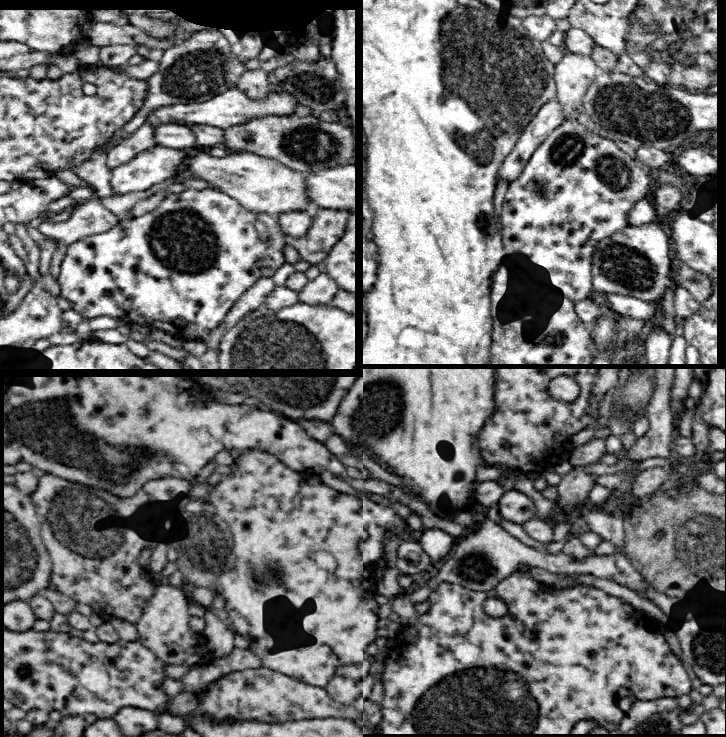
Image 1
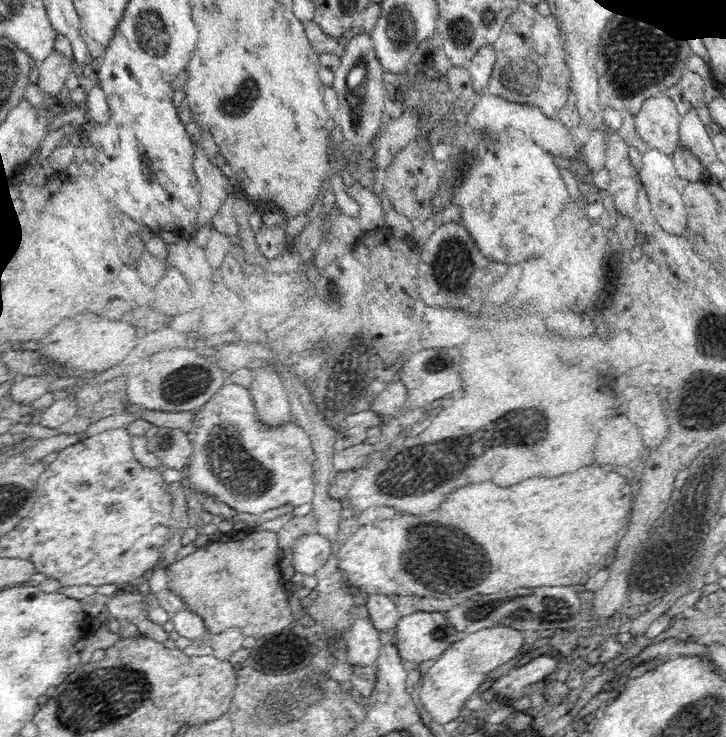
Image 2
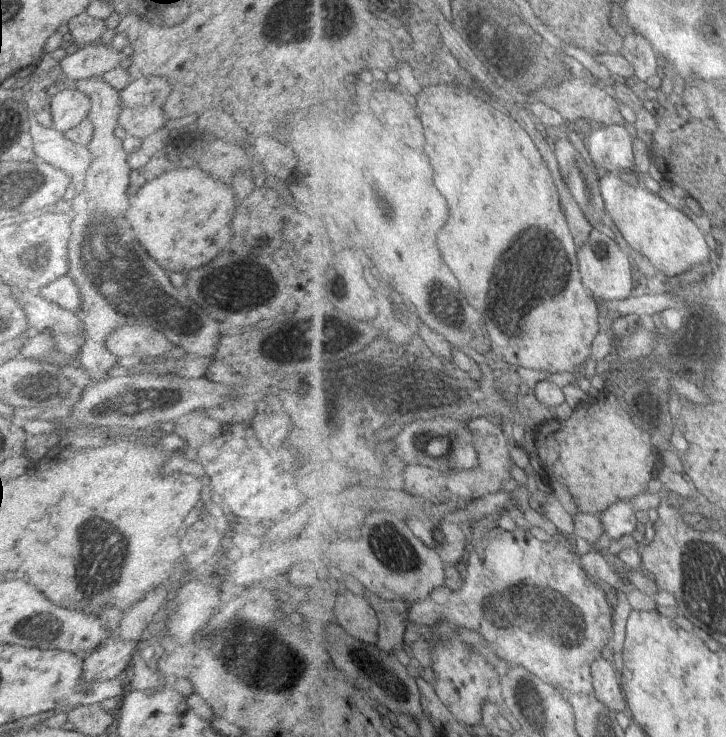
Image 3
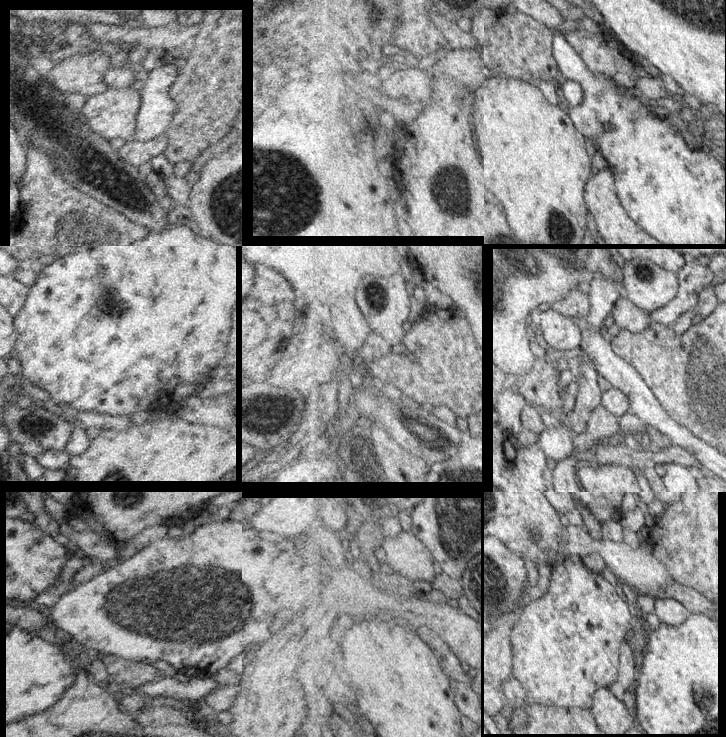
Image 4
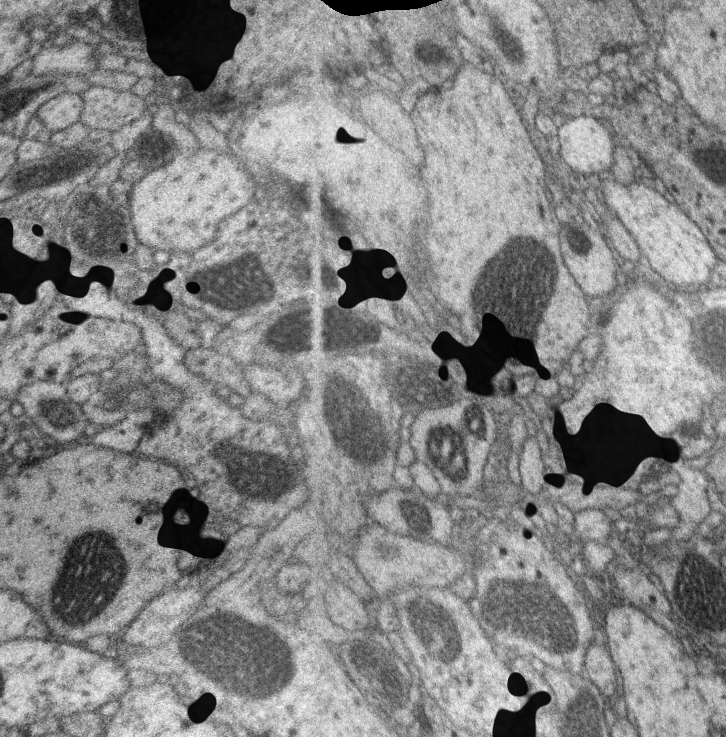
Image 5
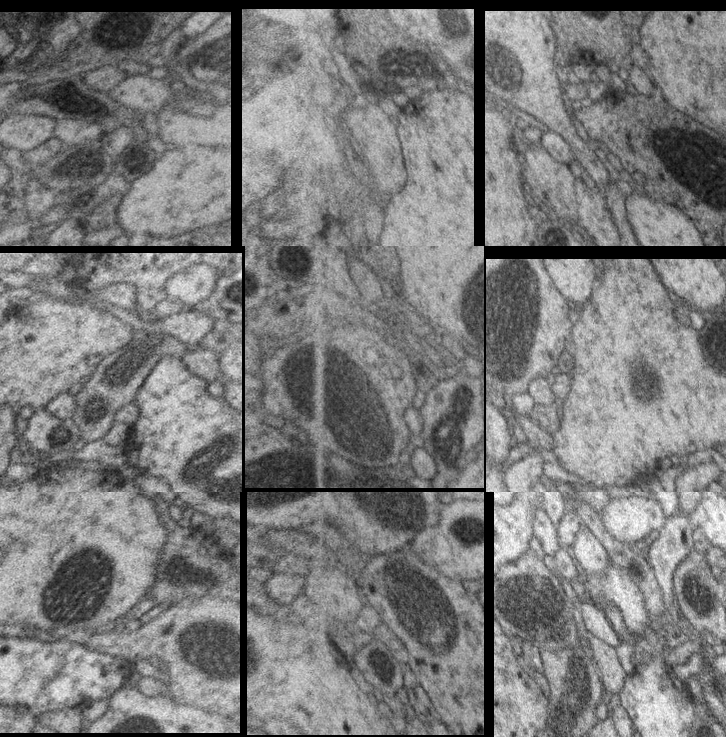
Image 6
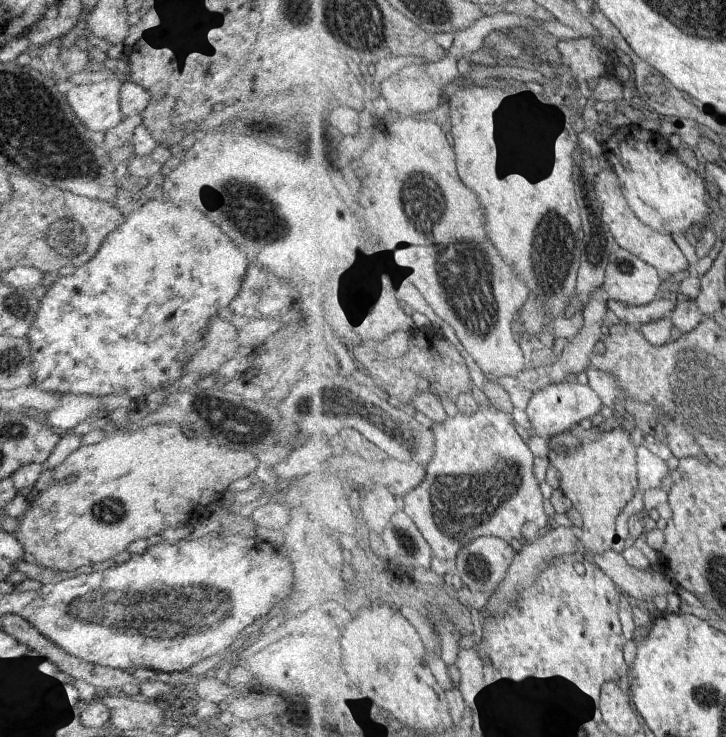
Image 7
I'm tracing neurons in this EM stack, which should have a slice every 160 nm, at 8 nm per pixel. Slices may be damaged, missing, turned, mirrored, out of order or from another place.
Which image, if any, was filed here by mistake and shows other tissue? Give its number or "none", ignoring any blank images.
1

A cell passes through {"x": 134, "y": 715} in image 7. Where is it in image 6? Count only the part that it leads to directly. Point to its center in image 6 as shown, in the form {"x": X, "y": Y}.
{"x": 68, "y": 722}

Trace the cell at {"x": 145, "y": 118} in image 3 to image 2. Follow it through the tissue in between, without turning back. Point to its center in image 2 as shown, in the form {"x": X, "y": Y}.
{"x": 624, "y": 183}

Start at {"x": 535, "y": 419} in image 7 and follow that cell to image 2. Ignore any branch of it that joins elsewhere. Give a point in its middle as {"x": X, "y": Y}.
{"x": 310, "y": 551}

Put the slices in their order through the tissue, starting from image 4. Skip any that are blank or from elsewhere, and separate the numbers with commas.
4, 7, 2, 3, 5, 6

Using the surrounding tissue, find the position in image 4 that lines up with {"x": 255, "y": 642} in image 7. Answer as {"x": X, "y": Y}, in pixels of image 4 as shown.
{"x": 252, "y": 649}

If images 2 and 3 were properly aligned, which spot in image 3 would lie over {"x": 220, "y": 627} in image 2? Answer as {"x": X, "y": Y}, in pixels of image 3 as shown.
{"x": 637, "y": 478}

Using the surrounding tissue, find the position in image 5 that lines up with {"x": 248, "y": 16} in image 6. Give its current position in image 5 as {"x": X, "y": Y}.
{"x": 258, "y": 7}

